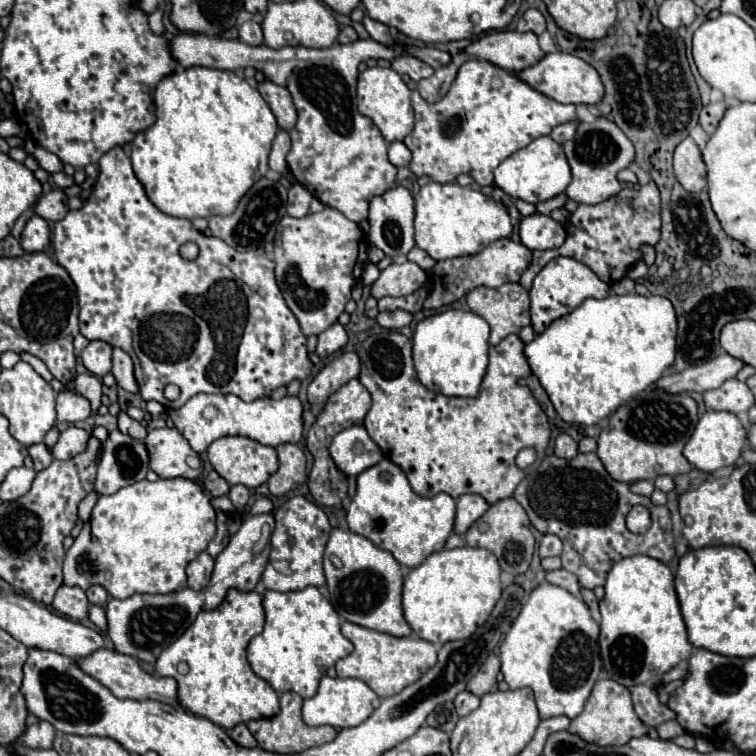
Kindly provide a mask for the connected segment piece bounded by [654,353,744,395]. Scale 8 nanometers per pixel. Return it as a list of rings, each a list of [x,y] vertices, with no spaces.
[[[722,353],[698,367],[688,367],[674,375],[662,375],[654,387],[662,391],[670,391],[672,395],[684,393],[684,391],[698,391],[704,393],[708,389],[720,387],[726,379],[736,377],[744,363],[740,359],[730,357],[728,353]]]

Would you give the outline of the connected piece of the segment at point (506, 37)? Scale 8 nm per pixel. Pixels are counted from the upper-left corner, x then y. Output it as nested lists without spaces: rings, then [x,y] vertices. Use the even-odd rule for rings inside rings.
[[[494,31],[470,43],[464,53],[484,59],[508,71],[520,71],[534,65],[544,53],[534,33]]]

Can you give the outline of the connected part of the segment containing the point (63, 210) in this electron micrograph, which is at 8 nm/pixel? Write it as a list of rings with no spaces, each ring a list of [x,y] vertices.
[[[54,189],[44,193],[38,203],[34,205],[34,213],[50,223],[60,221],[66,213],[68,213],[68,205],[66,205],[66,195],[62,189]]]

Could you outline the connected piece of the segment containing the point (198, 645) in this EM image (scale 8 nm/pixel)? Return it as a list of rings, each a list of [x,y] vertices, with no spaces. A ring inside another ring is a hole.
[[[232,589],[224,603],[214,611],[202,611],[196,621],[156,659],[156,673],[172,677],[178,683],[178,701],[194,715],[206,717],[222,729],[230,731],[238,723],[252,719],[274,717],[278,707],[276,691],[260,677],[256,677],[246,661],[246,645],[264,627],[262,597],[256,591],[240,593]],[[184,661],[190,671],[180,675],[176,665]]]

